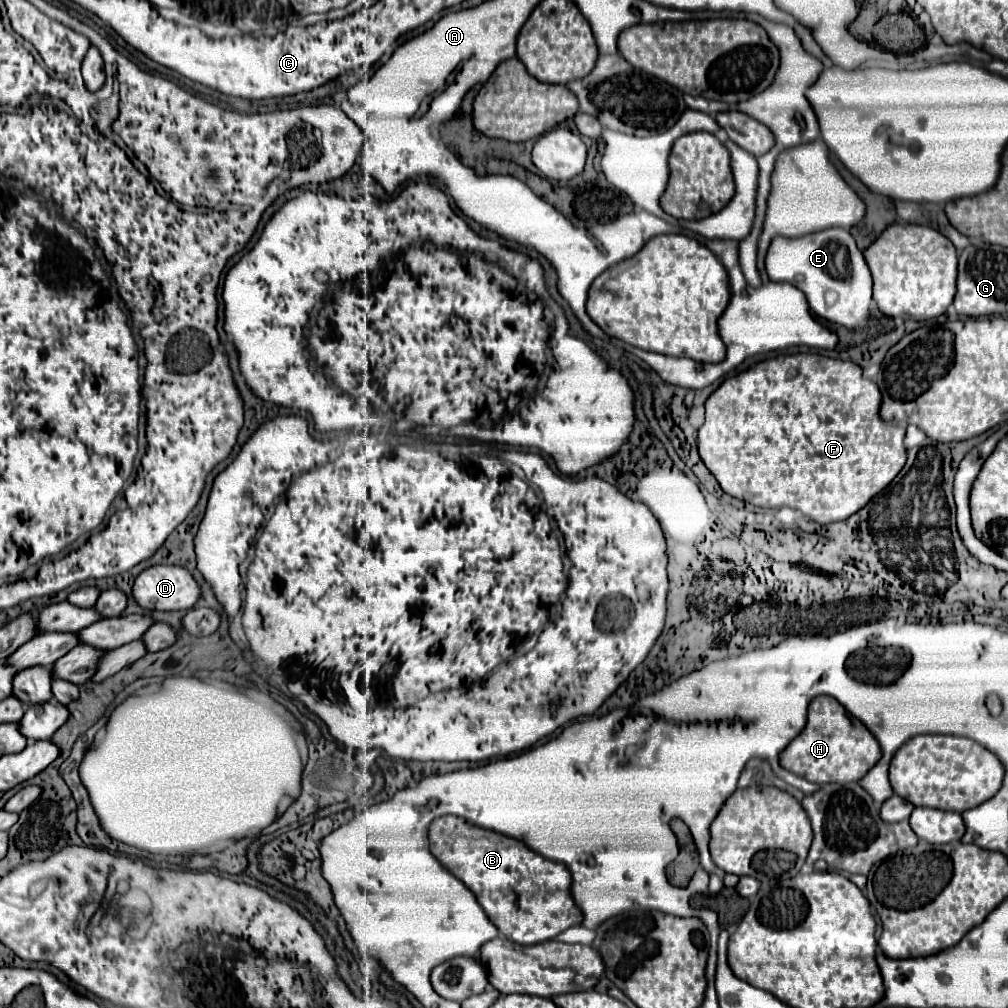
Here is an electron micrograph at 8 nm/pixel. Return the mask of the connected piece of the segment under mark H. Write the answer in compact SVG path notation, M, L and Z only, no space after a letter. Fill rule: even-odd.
M820 695L812 699L806 727L794 739L794 743L782 751L780 763L794 775L824 785L860 781L880 761L880 757L880 745L876 737L864 727L864 723L852 717L834 697Z

